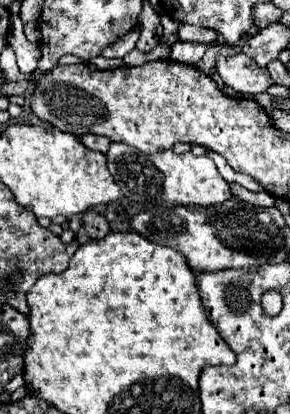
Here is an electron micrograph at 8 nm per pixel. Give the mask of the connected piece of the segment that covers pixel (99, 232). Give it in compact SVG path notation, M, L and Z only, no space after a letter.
M87 210L85 216L83 216L83 226L87 230L87 234L93 238L93 240L101 240L109 234L109 224L105 220L103 214L99 214L97 210Z

